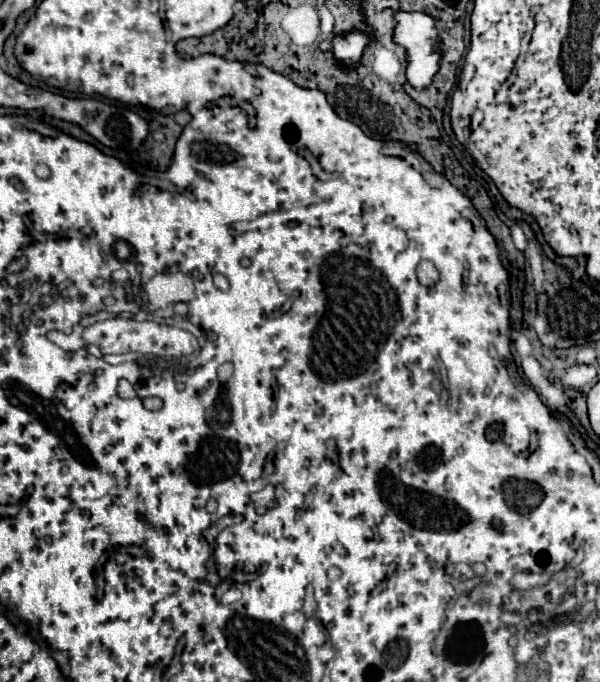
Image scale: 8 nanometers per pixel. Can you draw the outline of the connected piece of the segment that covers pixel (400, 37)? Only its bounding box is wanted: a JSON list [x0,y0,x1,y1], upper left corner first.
[394,11,440,89]

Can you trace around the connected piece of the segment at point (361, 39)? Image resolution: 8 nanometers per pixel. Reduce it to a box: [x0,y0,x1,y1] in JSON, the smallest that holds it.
[332,31,368,67]

